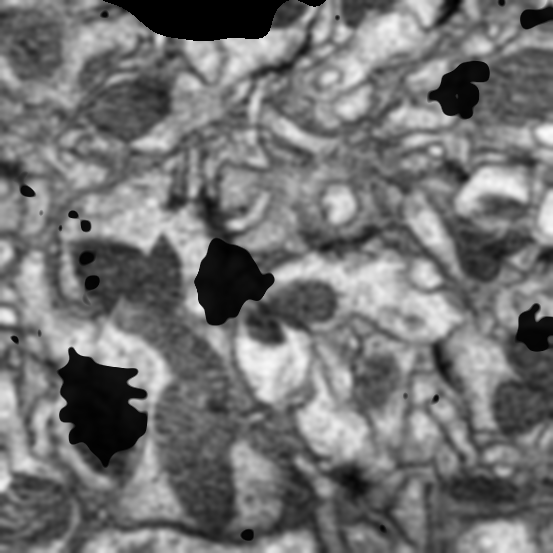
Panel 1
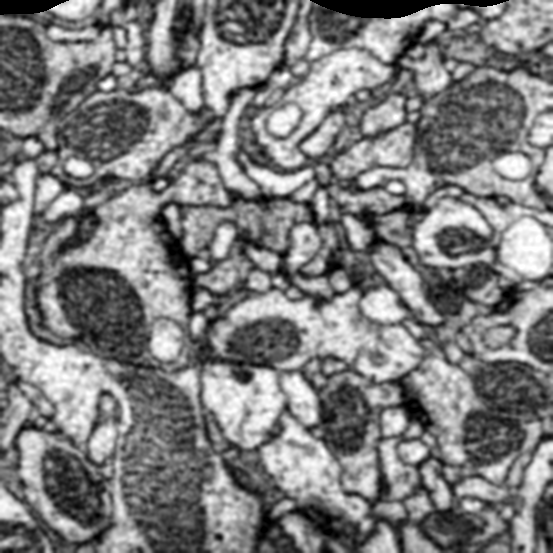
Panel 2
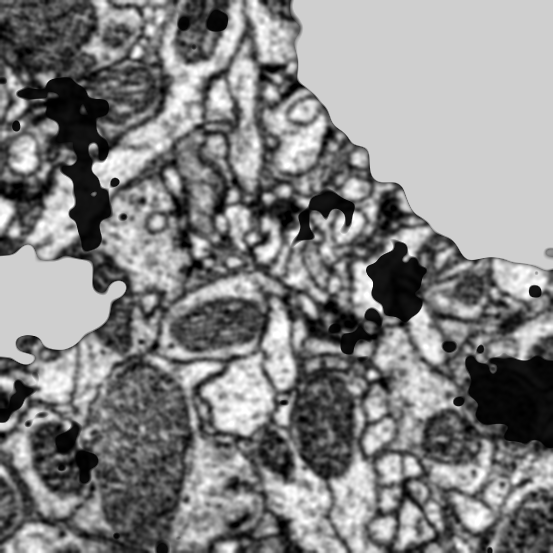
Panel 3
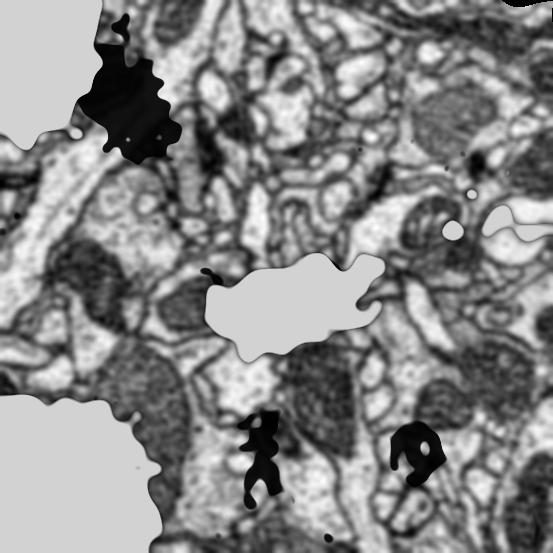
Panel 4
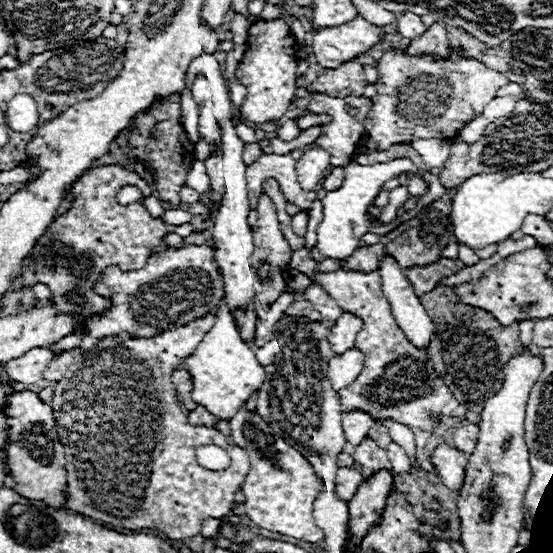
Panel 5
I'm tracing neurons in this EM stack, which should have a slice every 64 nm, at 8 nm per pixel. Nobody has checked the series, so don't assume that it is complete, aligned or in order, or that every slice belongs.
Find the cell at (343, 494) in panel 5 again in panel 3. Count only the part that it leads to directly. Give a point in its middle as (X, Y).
(381, 529)

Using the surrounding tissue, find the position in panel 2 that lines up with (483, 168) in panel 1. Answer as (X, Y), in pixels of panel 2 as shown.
(445, 201)

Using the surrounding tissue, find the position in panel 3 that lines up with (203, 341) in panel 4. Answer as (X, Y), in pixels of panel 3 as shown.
(208, 364)

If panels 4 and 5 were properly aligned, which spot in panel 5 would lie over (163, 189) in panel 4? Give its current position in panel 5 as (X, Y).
(144, 179)

